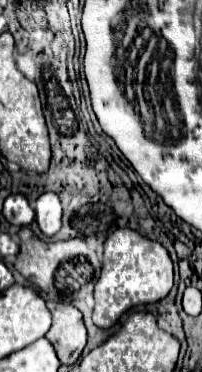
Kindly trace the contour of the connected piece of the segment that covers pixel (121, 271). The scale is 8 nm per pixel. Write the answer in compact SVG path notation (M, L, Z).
M130 228L116 230L104 242L104 262L102 274L94 288L96 306L92 320L98 328L110 328L128 308L138 304L154 304L168 296L172 284L172 260L160 242L150 240Z

